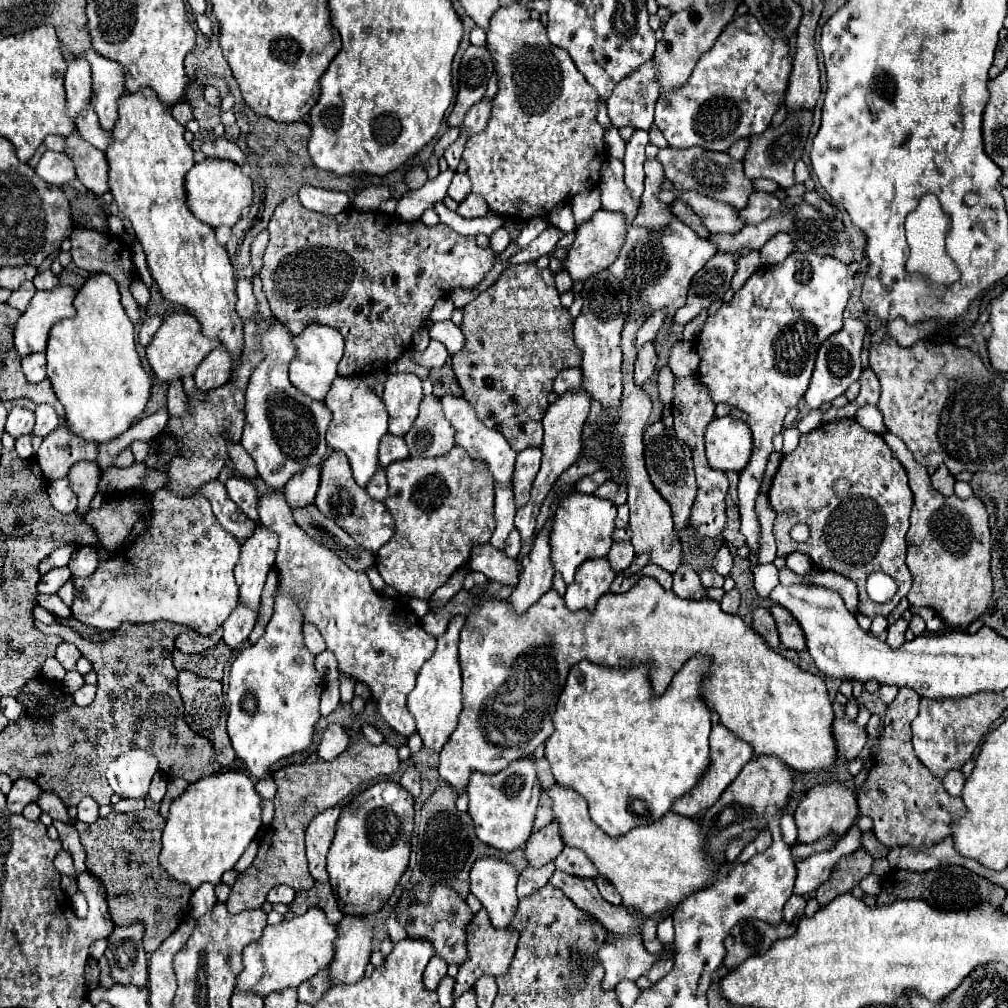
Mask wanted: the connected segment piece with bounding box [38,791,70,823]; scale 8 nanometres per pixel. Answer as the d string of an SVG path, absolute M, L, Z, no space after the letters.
M42 791L42 793L40 793L40 799L38 799L38 805L40 805L40 809L42 809L44 813L48 813L52 819L58 819L58 821L62 821L62 823L70 823L70 817L68 817L68 813L66 813L66 807L64 807L62 799L56 797L54 793Z

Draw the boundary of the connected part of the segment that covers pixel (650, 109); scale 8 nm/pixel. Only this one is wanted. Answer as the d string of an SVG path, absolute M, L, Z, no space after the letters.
M648 61L640 65L628 79L622 79L612 95L608 97L608 117L614 127L634 127L634 129L650 129L654 123L654 103L658 101L658 87L656 87L656 63Z

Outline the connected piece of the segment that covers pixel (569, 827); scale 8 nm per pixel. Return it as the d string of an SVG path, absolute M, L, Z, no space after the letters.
M554 783L544 791L552 801L552 821L560 825L564 845L582 849L598 873L622 895L624 905L640 911L644 919L650 919L666 907L678 905L690 893L704 887L722 867L720 863L712 863L712 859L708 859L708 853L704 851L704 835L694 819L668 811L656 823L632 827L626 835L610 837L596 827L596 823L592 823L586 803L580 795L576 795L576 791L560 783Z

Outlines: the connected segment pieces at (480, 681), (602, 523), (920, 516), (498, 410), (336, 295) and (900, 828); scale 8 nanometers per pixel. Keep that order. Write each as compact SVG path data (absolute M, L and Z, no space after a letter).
M642 577L626 593L604 593L594 611L568 611L564 599L550 589L530 609L518 613L508 599L482 597L482 603L466 615L460 631L460 665L462 665L462 695L464 709L458 717L458 727L440 751L440 777L456 791L464 791L468 777L474 771L498 773L506 765L524 755L534 753L550 735L550 717L558 695L566 683L568 669L582 659L606 667L640 667L650 663L652 693L658 697L666 691L678 667L692 655L704 655L710 661L710 671L700 687L704 703L720 715L720 723L734 731L742 741L750 743L756 755L780 757L796 771L820 771L836 765L836 743L832 739L832 703L826 685L820 677L802 671L794 661L782 657L748 627L738 615L720 609L712 599L682 599L674 591L664 591L652 577Z
M574 491L568 495L556 511L554 529L552 529L552 563L554 569L564 575L566 583L574 581L574 573L586 559L602 559L608 555L614 539L614 519L616 519L616 505L610 499L602 499L596 495L586 495Z
M930 489L926 495L918 507L914 501L910 531L906 533L906 565L914 579L908 601L914 607L934 609L950 627L966 629L986 611L992 597L988 513L984 503L974 495L964 501L956 495L944 497Z
M534 263L508 267L508 269L498 277L498 281L496 281L494 285L490 285L486 291L478 293L476 299L470 301L468 305L464 305L462 311L464 311L464 319L462 319L462 323L460 323L460 329L462 329L466 341L464 341L464 347L462 347L458 353L452 355L452 369L454 369L454 373L456 373L458 385L460 385L462 391L464 391L462 397L474 407L476 415L478 415L488 427L500 431L500 433L508 439L508 443L510 443L510 447L512 447L514 451L522 451L524 447L532 447L532 445L538 447L538 445L542 443L542 417L544 417L544 413L546 413L546 409L548 409L548 405L550 405L550 403L548 403L548 393L552 391L552 385L554 385L556 375L558 375L562 369L580 367L580 349L574 345L572 317L570 317L568 309L564 309L562 303L560 303L560 293L558 293L556 287L554 287L554 275L552 275L548 269L544 269L544 271L538 269Z
M296 195L286 197L276 207L268 223L268 233L270 241L258 275L264 283L264 295L274 319L292 335L314 321L338 329L346 343L338 373L346 377L364 377L378 369L388 369L412 345L412 333L424 325L438 299L454 289L476 289L480 279L494 267L490 247L482 249L474 237L462 237L442 223L434 227L424 225L420 219L404 223L382 211L362 213L350 207L338 215L322 215L302 207Z
M900 687L896 699L887 706L880 741L870 749L862 771L854 777L856 801L862 815L872 817L874 835L886 847L914 845L928 847L952 835L950 823L956 815L964 815L960 797L952 797L916 757L912 747L910 723L918 715L920 695L908 687Z

